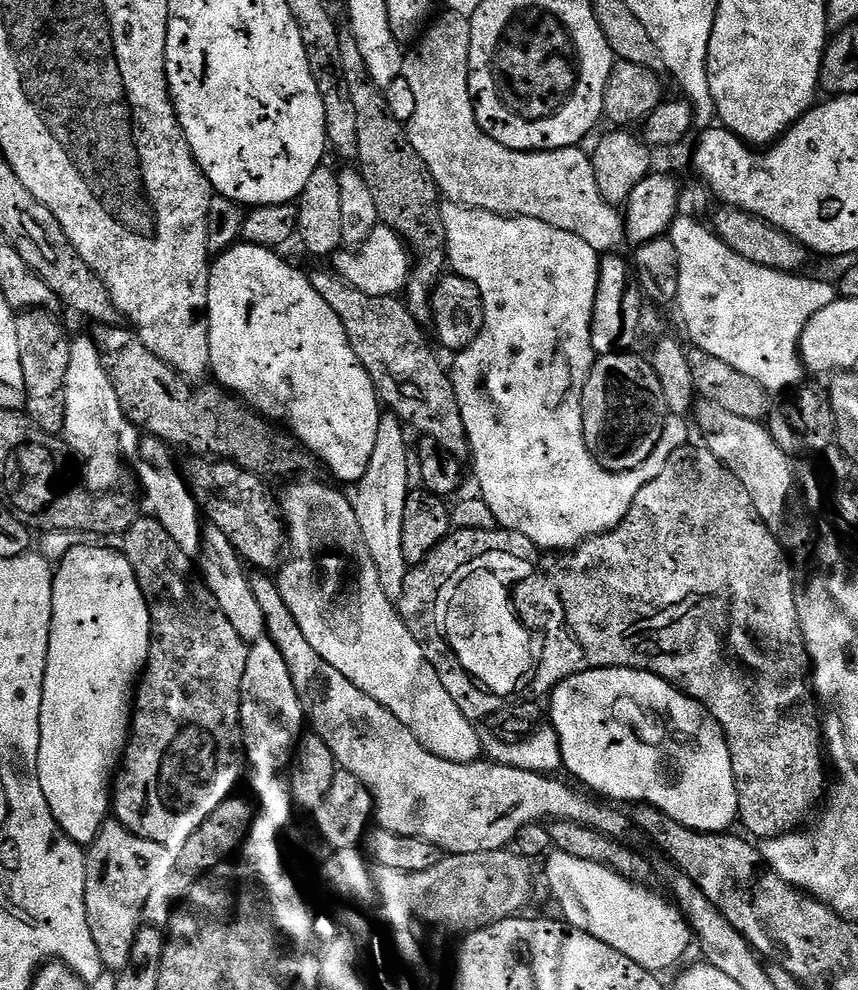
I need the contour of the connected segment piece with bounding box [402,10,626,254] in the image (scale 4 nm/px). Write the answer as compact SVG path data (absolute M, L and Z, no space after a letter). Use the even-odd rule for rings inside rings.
M444 10L439 16L440 13L424 29L420 39L405 51L402 74L406 82L410 82L410 91L414 93L414 118L406 122L408 137L440 187L441 197L453 204L486 210L499 216L534 218L538 222L546 222L546 226L554 226L554 230L578 234L582 242L590 242L598 253L615 253L619 249L616 247L625 243L626 220L617 205L606 202L606 198L598 194L591 155L583 152L585 149L580 146L549 152L519 152L502 146L502 142L494 142L494 138L490 138L482 126L478 126L470 98L468 63L471 19L451 10Z

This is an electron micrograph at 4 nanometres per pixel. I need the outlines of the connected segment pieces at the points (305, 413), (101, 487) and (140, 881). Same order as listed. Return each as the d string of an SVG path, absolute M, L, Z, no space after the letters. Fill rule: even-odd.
M237 242L211 261L208 274L208 333L212 363L210 372L213 377L216 375L214 380L219 387L235 394L261 416L287 429L315 459L317 456L341 480L339 481L341 485L355 486L359 484L362 474L366 474L366 466L370 466L370 457L374 454L374 442L378 442L382 401L376 395L376 387L370 374L366 374L366 366L362 366L358 354L354 352L354 346L350 346L350 338L342 326L342 318L338 318L338 314L334 314L334 310L326 302L326 298L322 298L322 294L314 290L309 273L299 272L294 265L287 264L279 255L281 255L279 251L271 248Z
M91 335L75 337L70 346L70 370L66 370L66 422L62 433L69 449L84 459L84 477L82 483L90 492L108 494L120 480L120 431L126 425L124 408L118 402L118 394L114 394L114 386L110 382L108 372L100 357L98 346Z
M109 818L104 821L104 824L98 830L98 834L94 838L94 842L87 845L86 859L84 865L86 866L86 918L90 922L90 934L94 934L94 946L98 948L98 954L105 969L109 972L119 973L126 966L126 962L130 958L130 946L134 946L134 938L138 934L141 923L144 920L144 907L150 898L150 894L161 884L170 874L170 870L174 870L174 862L176 861L176 853L171 852L166 846L158 846L154 842L150 842L146 838L138 838L130 830L126 830L126 826L122 826L120 821L115 818Z

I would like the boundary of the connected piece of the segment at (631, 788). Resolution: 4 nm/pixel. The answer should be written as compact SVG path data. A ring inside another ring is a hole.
M595 668L566 678L557 688L552 689L548 702L548 708L546 704L546 716L547 719L548 716L552 719L549 720L550 726L558 734L560 764L562 768L565 768L573 776L571 779L577 785L585 784L585 786L580 786L587 789L589 793L595 794L608 802L619 802L621 805L649 804L658 810L662 810L662 814L674 818L674 822L678 822L695 832L728 832L731 829L731 824L735 825L737 823L740 815L738 794L736 793L730 750L724 733L721 732L720 725L716 723L716 719L697 700L691 700L685 692L679 692L670 682L637 668Z

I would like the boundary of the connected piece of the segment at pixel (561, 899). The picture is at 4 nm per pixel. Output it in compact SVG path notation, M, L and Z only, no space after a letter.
M559 850L553 851L543 864L548 888L552 891L557 906L560 907L559 915L573 928L588 932L594 938L598 938L598 942L606 942L606 946L614 946L618 954L626 954L630 962L642 966L653 974L661 974L660 972L666 971L667 968L674 967L687 954L688 943L691 945L694 937L691 928L688 927L688 921L675 903L667 899L664 901L662 897L648 892L652 890L647 887L622 878L617 872L598 862L582 862L582 858L573 858L571 854Z

